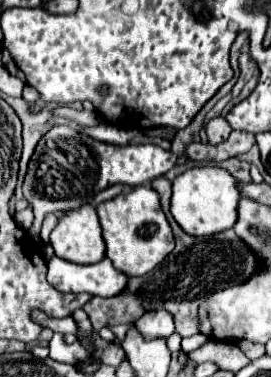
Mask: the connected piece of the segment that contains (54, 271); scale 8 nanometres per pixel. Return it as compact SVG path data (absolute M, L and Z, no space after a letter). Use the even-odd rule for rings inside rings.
M53 256L49 262L47 280L59 292L87 292L93 296L121 294L127 276L113 268L109 258L95 264L73 264Z

